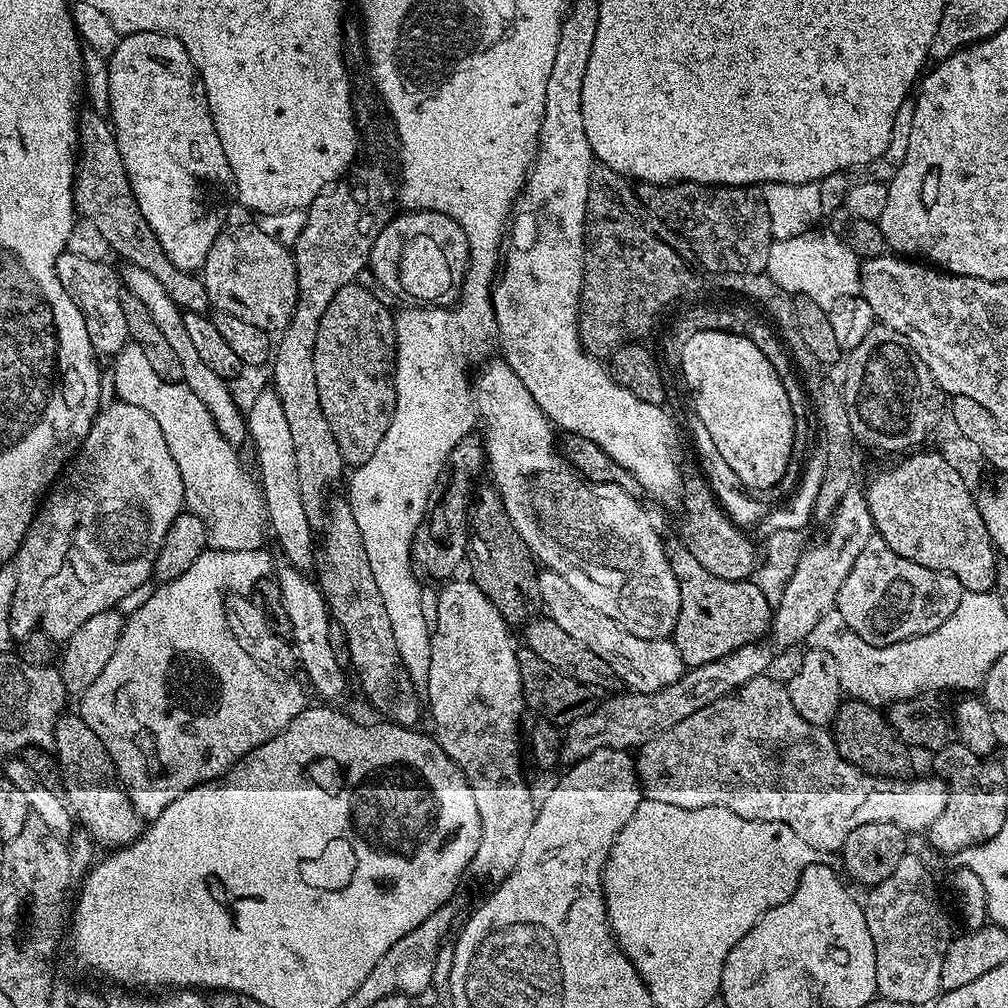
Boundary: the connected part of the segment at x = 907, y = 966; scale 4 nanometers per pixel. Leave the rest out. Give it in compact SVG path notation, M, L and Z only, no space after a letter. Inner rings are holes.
M907 852L898 862L893 874L884 882L873 885L869 892L862 907L870 938L874 938L877 993L883 999L902 1002L906 1006L928 1003L931 1005L943 991L942 965L946 950L954 939L950 918L939 905L940 900L931 872L920 857L914 855L914 852Z

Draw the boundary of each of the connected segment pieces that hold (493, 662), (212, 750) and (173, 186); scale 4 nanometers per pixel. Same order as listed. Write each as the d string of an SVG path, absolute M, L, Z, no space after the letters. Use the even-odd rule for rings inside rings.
M452 578L447 581L443 585L444 588L440 592L440 597L436 600L436 620L434 616L434 623L430 628L430 635L432 641L430 642L430 674L428 675L428 683L426 685L426 691L428 691L428 696L426 692L426 708L432 711L432 728L431 731L434 733L434 739L437 744L439 744L440 748L445 752L456 765L462 769L464 772L464 777L470 782L470 786L474 790L474 803L478 806L478 818L482 820L482 838L478 842L478 854L474 854L474 858L472 859L471 871L473 873L477 872L480 876L492 876L496 875L496 878L503 878L507 876L508 871L518 862L518 854L522 854L522 846L526 846L526 838L530 834L530 826L534 826L534 822L536 821L536 810L538 807L537 801L534 799L532 801L532 788L528 785L528 780L524 777L524 768L520 765L520 715L523 712L526 712L526 705L524 703L524 695L522 694L522 680L518 678L518 660L516 658L516 654L518 651L517 645L512 645L512 636L510 633L510 626L504 619L502 618L502 614L498 614L498 606L494 606L494 602L490 602L490 598L486 598L486 594L482 594L482 590L478 590L478 586L472 583L471 579L464 578L464 580L460 580L461 578Z
M209 547L194 561L188 569L178 578L169 580L159 585L153 596L148 596L124 621L124 629L118 638L118 646L114 646L114 655L110 662L106 662L106 670L98 674L94 686L90 686L79 697L80 708L78 715L84 719L86 726L98 734L102 746L110 754L110 758L116 767L116 776L119 783L123 785L128 793L128 799L131 801L132 809L137 816L145 821L151 822L166 810L174 798L178 798L186 790L190 790L199 784L209 784L211 780L218 780L228 769L235 766L246 754L250 754L258 746L262 746L274 734L278 734L306 707L304 692L298 685L292 681L292 678L277 678L273 673L265 672L242 646L234 638L234 634L228 629L228 613L226 611L226 593L231 590L233 593L240 594L245 590L251 590L259 579L267 577L272 571L272 556L267 550L251 552L250 550L226 550Z
M130 32L121 35L118 42L117 49L114 50L112 56L107 57L108 70L109 70L109 102L110 102L110 123L113 132L116 133L116 141L118 142L118 150L124 159L126 166L126 174L130 178L130 186L134 190L134 198L138 202L138 206L142 210L142 218L146 218L146 222L150 226L150 230L154 230L154 234L158 238L158 242L162 242L162 250L166 250L166 258L170 258L170 262L174 262L174 266L178 266L178 270L183 272L191 272L193 274L199 273L204 267L206 262L206 254L210 254L210 246L214 246L214 238L218 238L218 234L226 227L228 216L228 192L230 196L230 189L233 187L232 171L230 170L230 162L226 162L226 153L222 151L222 142L218 142L218 130L214 130L214 122L212 115L208 109L208 95L204 93L204 86L200 83L200 75L196 72L196 64L192 61L192 56L186 54L186 46L182 46L182 42L178 42L178 38L174 38L171 34L166 32Z

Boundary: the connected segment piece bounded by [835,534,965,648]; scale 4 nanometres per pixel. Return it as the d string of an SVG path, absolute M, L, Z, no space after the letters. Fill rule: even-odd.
M874 534L870 542L866 542L866 550L858 554L858 562L854 562L850 574L846 574L846 582L842 582L842 590L836 599L835 611L842 614L845 626L854 630L854 634L858 634L862 642L885 648L894 642L938 630L938 626L942 626L942 622L946 622L946 618L950 618L950 614L958 610L958 602L964 594L964 587L958 582L958 578L945 572L930 570L926 566L918 566L918 562L894 554L894 550L886 546L882 537Z

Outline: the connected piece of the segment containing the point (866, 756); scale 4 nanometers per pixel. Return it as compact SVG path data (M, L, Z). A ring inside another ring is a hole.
M845 699L830 731L842 758L863 772L869 772L872 776L884 776L887 780L903 780L913 775L912 760L908 757L909 746L899 739L888 723L887 715L877 705Z

